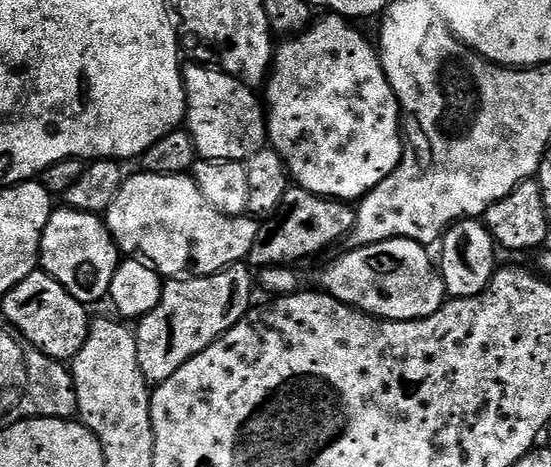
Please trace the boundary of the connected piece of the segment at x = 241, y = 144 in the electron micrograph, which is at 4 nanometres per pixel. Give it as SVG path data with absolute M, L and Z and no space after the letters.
M206 64L184 65L183 88L187 93L185 129L199 158L246 163L251 155L268 145L265 110L255 103L246 82Z

